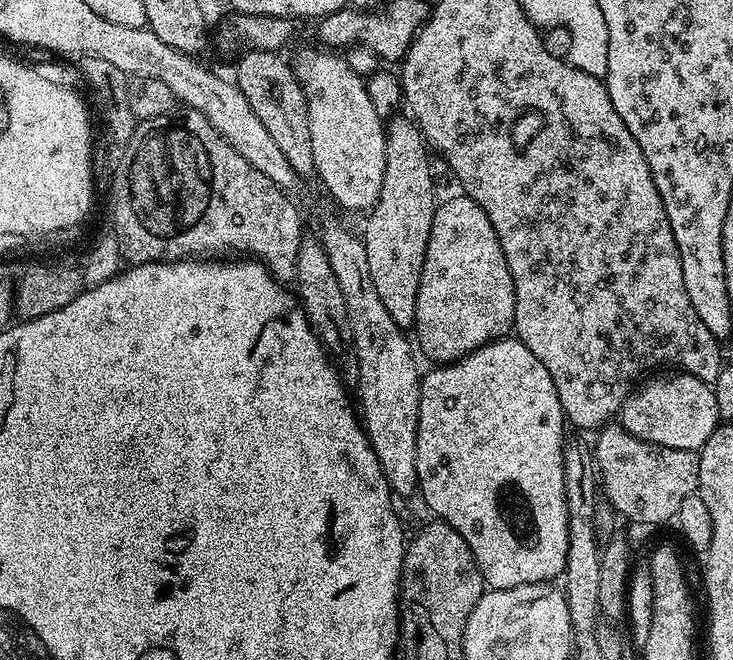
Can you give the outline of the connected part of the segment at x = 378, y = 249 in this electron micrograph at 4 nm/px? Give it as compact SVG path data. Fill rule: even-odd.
M396 114L387 121L384 137L386 138L386 172L378 202L367 213L368 221L364 224L362 239L366 246L366 262L370 266L370 278L374 281L374 290L382 298L382 306L394 318L402 329L408 330L415 325L416 307L418 306L418 282L422 278L422 262L426 258L426 246L430 242L430 226L438 207L436 184L432 181L432 164L428 161L430 149L424 143L424 135L416 126L416 121L407 115Z

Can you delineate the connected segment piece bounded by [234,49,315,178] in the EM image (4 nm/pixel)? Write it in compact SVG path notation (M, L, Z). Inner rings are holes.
M247 49L236 66L234 82L242 90L250 108L280 147L290 166L302 178L315 173L313 147L310 143L309 108L304 88L296 80L293 67L280 58L277 51Z

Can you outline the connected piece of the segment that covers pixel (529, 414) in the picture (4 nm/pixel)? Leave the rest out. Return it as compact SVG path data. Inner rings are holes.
M501 338L491 344L484 344L461 360L453 360L451 364L432 366L423 373L420 381L420 413L418 414L418 492L430 506L433 517L444 521L470 546L477 566L484 576L484 583L489 589L513 588L523 584L542 584L552 582L563 573L568 557L568 513L564 510L564 497L559 483L543 488L540 484L503 484L500 480L556 480L564 479L564 428L566 421L564 411L558 402L558 394L554 390L554 382L550 378L546 366L526 350L521 340Z

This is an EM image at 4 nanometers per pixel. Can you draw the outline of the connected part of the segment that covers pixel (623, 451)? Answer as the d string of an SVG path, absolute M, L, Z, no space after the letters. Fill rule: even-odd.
M612 422L599 429L594 448L594 464L602 492L608 495L613 509L621 517L636 524L664 524L675 517L678 506L690 498L698 486L698 455L696 452L674 450L651 444L628 435L619 423Z

